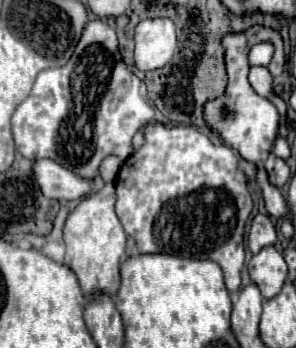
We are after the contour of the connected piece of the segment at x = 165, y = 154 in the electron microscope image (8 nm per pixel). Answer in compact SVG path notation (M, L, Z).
M153 123L143 127L143 133L143 147L137 149L129 159L125 159L115 179L115 207L125 233L135 239L139 253L165 253L187 259L211 259L219 263L227 289L231 293L239 291L243 267L243 233L245 221L253 209L253 201L247 189L245 173L239 169L237 157L233 155L231 147L213 143L209 135L189 125L165 127L163 123Z

